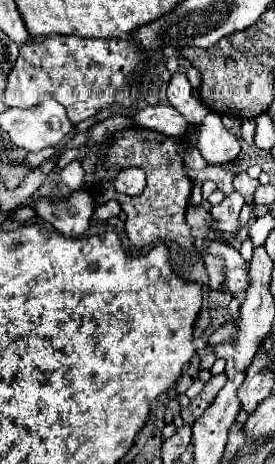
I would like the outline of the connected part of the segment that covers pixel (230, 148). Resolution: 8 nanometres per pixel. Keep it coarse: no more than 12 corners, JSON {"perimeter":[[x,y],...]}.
{"perimeter":[[216,112],[202,120],[196,148],[208,164],[238,158],[240,140]]}

